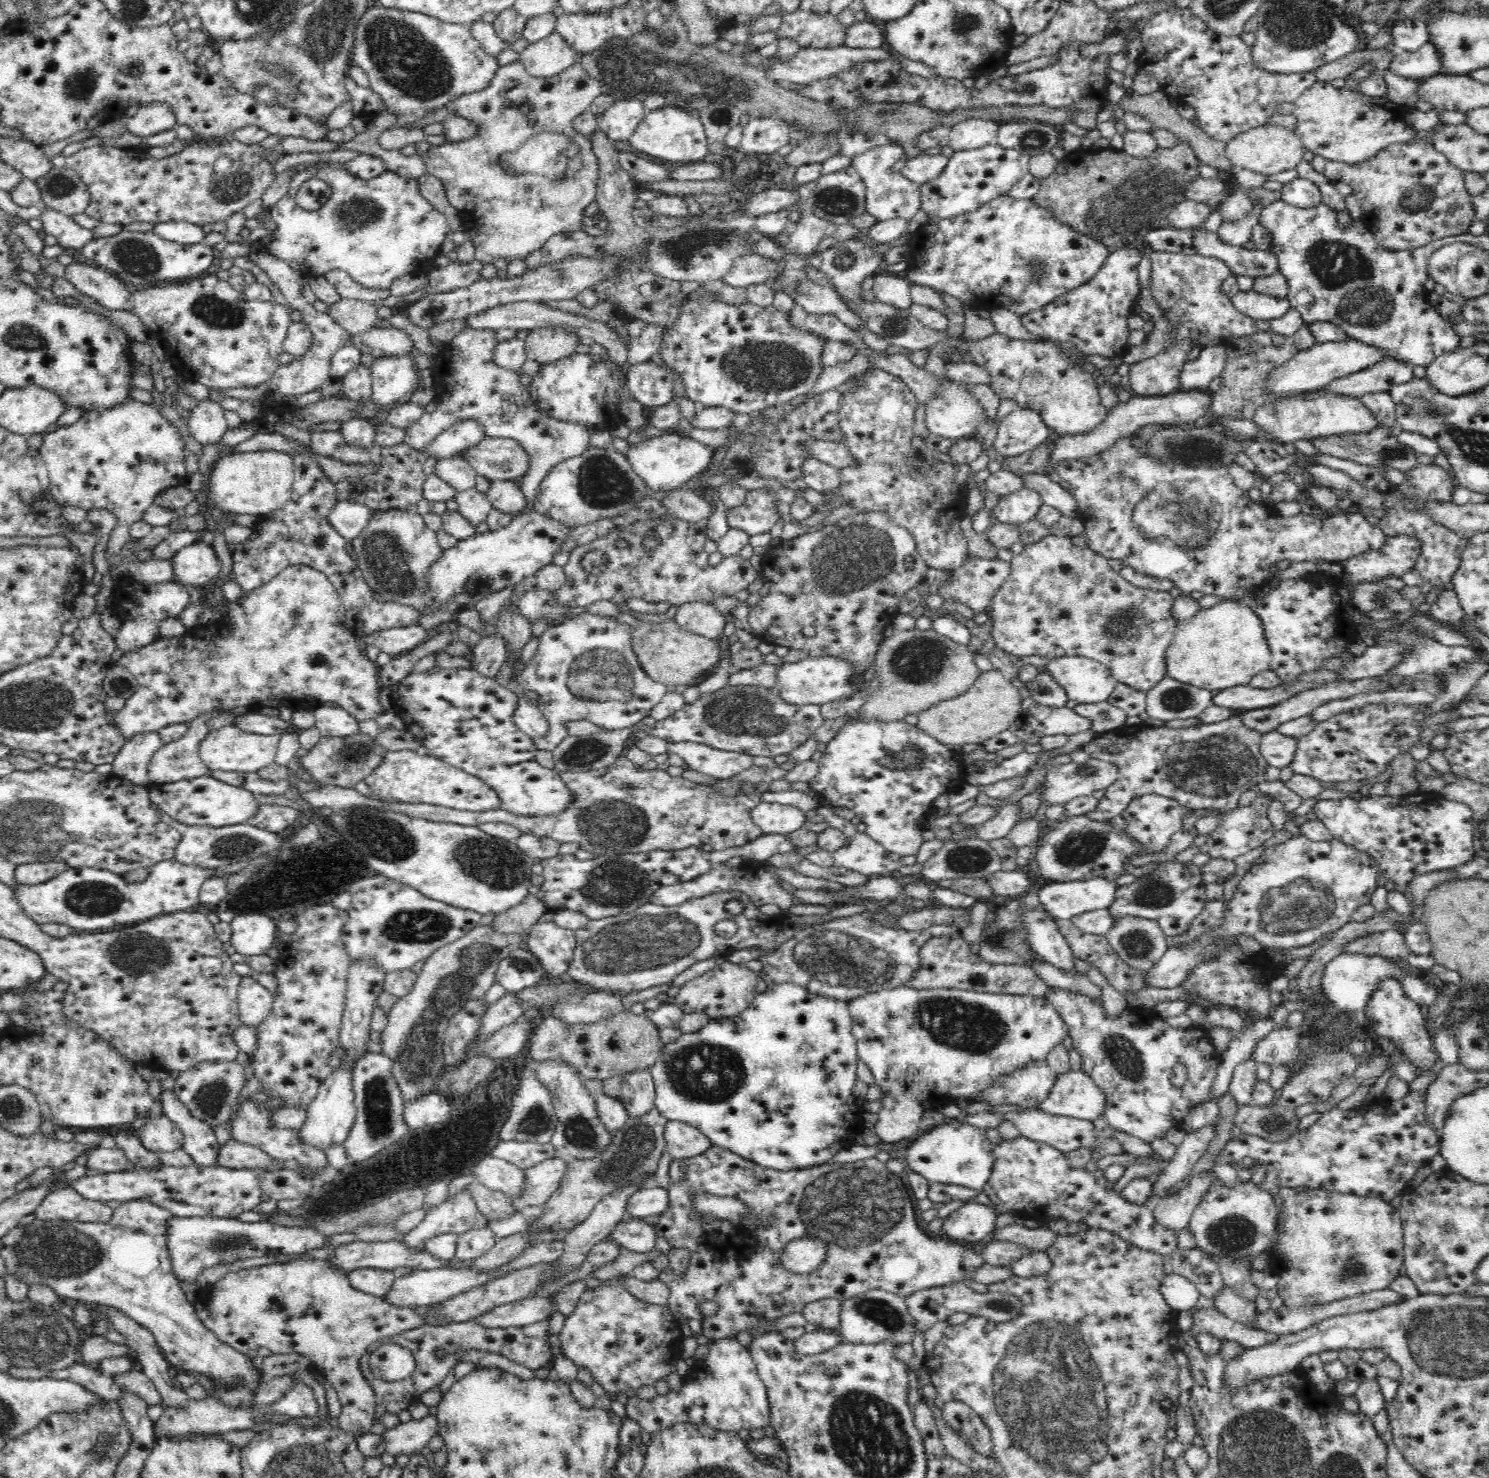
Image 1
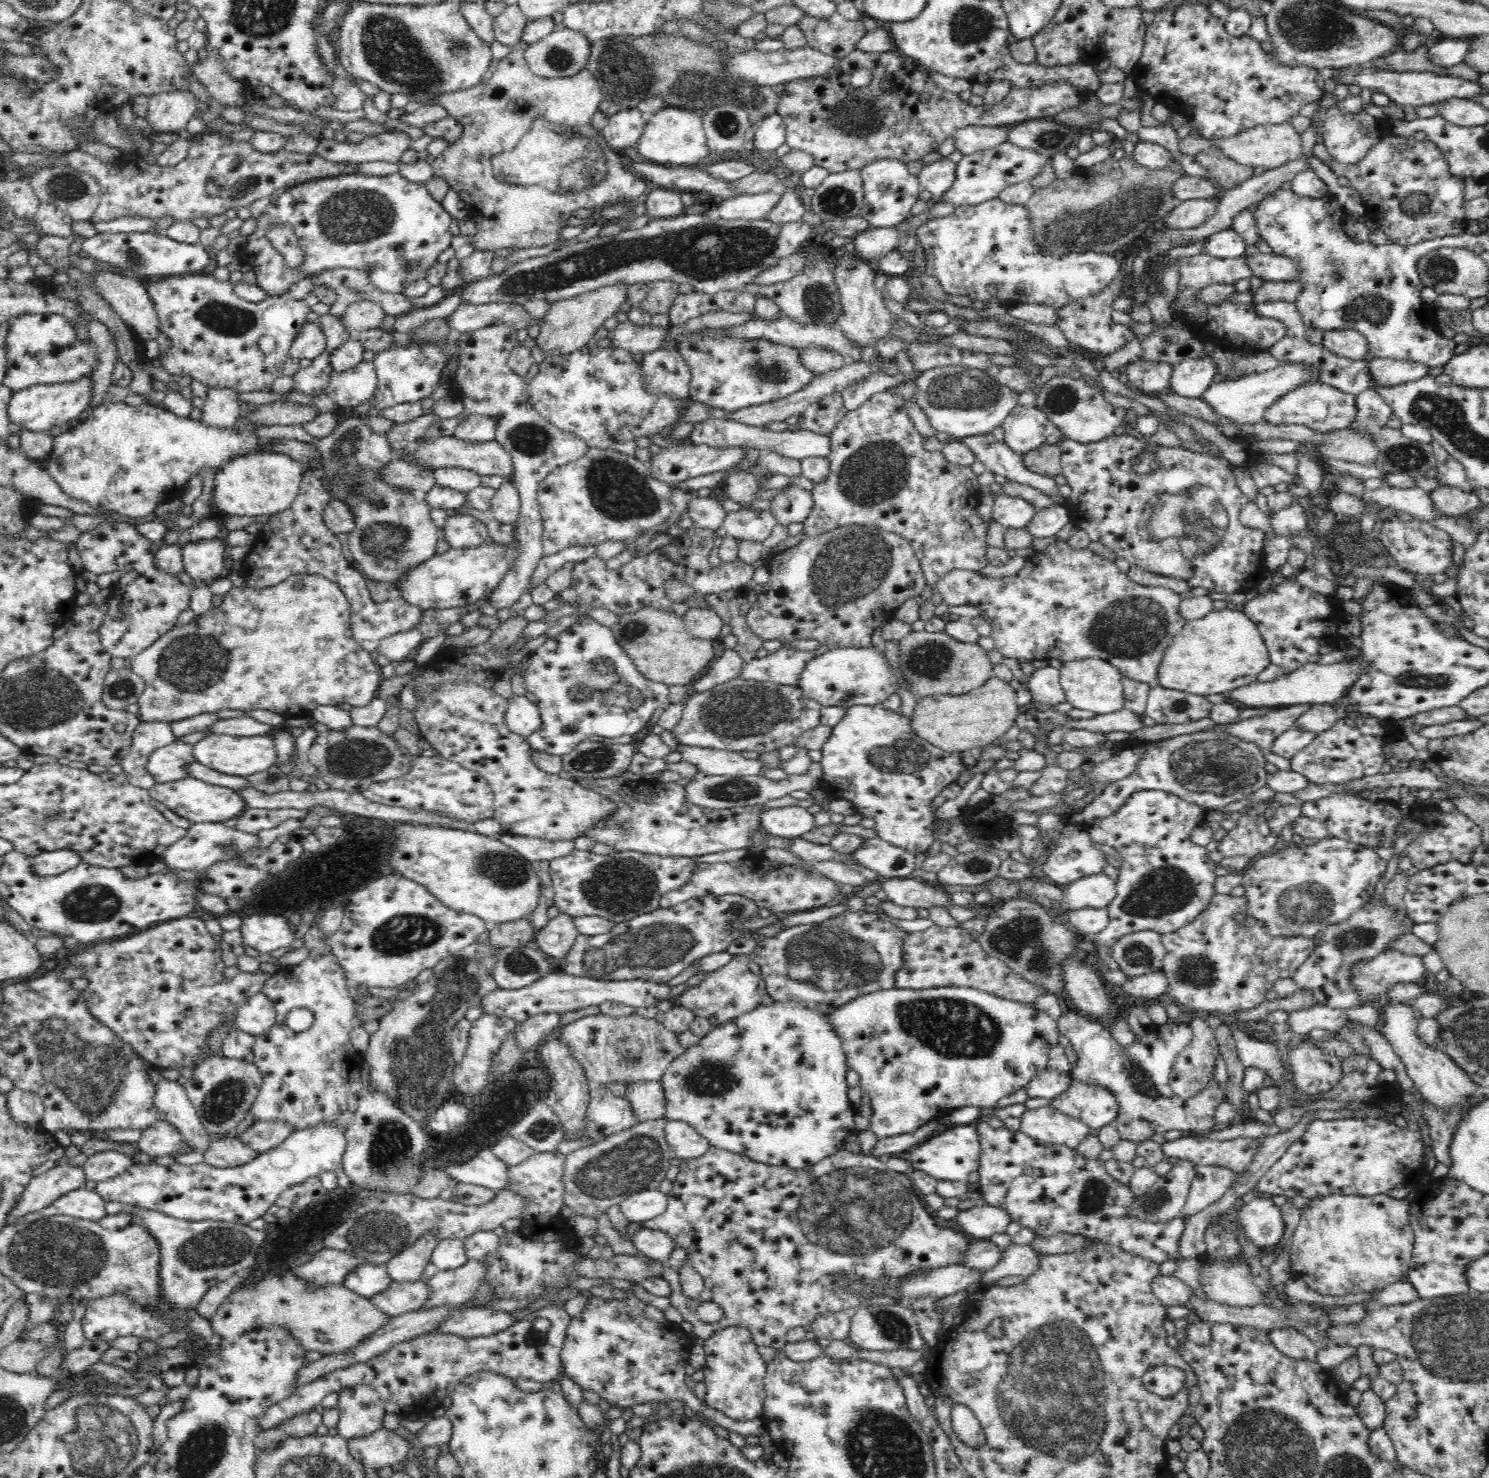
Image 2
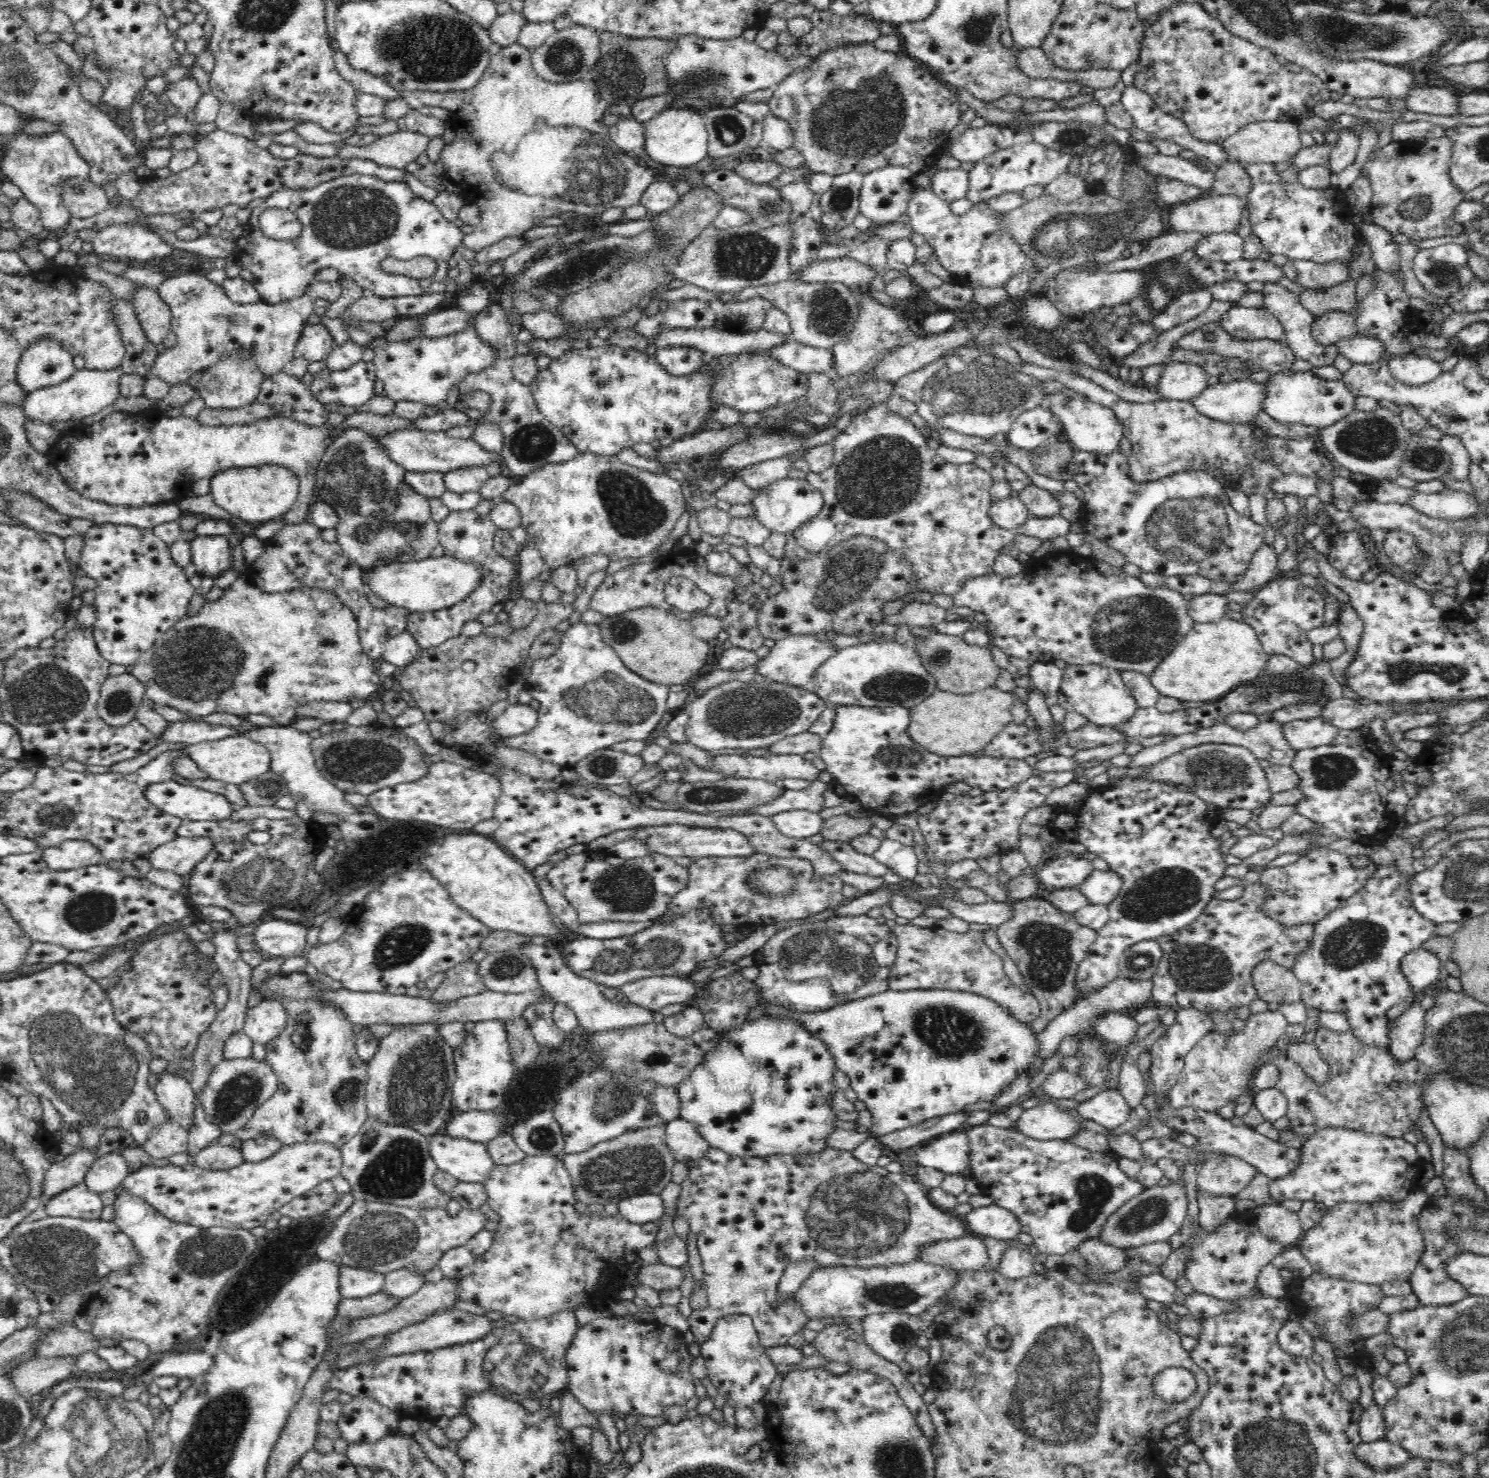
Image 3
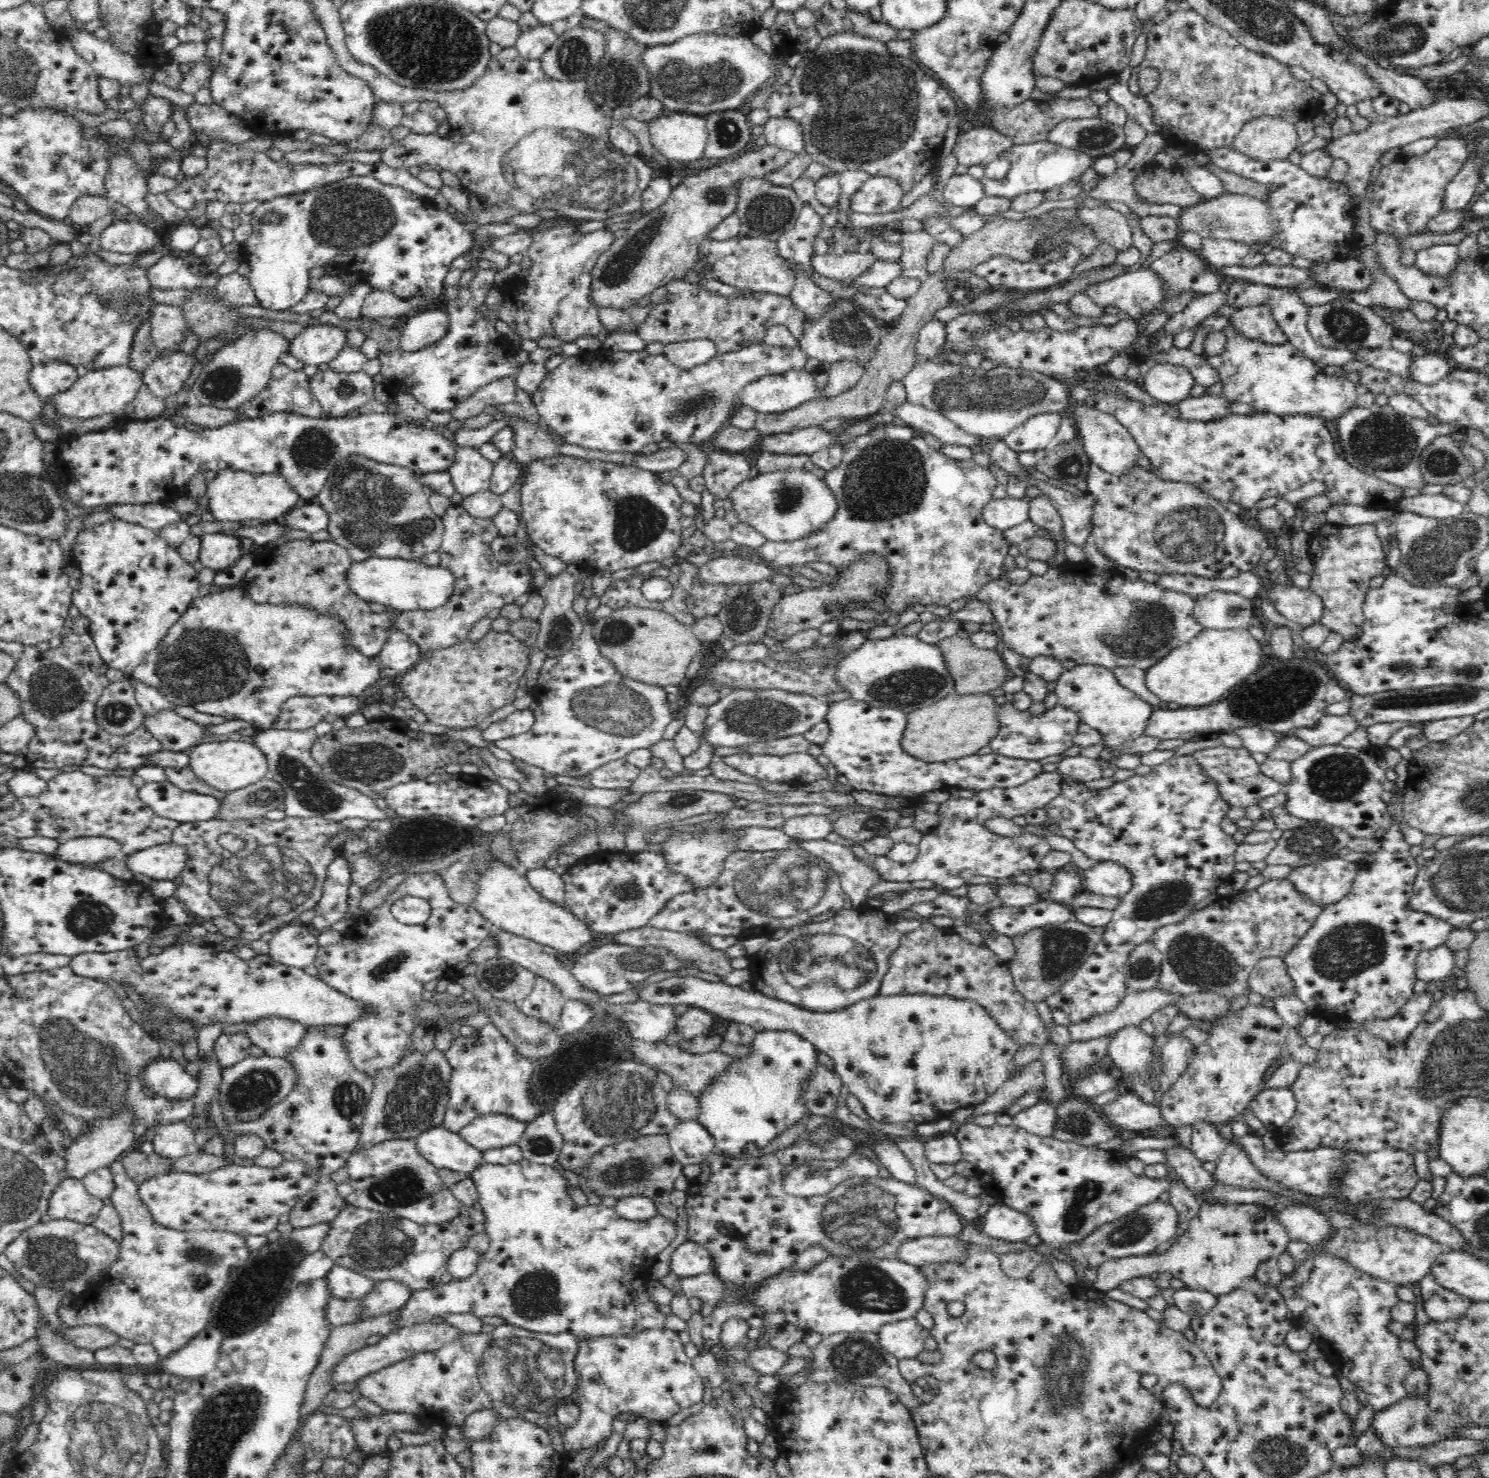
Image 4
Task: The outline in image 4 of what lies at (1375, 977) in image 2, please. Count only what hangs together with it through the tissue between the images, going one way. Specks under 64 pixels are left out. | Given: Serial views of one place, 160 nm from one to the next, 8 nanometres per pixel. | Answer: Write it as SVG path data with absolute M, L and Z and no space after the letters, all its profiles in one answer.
M1443 945L1432 950L1424 950L1420 952L1414 968L1416 979L1427 983L1441 983L1441 980L1457 971L1455 954Z

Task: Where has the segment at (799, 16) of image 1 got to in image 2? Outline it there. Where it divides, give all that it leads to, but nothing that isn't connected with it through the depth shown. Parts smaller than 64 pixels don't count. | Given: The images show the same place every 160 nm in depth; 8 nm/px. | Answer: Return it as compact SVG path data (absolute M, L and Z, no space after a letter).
M838 11L828 19L816 19L806 13L803 15L804 18L796 22L795 26L804 33L807 46L839 59L856 49L858 40L866 34L862 18L850 21L844 19Z

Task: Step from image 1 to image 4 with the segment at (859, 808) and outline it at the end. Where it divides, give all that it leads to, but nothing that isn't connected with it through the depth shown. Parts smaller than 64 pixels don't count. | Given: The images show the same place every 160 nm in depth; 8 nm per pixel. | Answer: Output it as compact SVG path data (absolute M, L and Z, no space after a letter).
M856 700L829 703L827 722L831 733L821 744L822 754L836 768L836 780L850 784L854 790L884 794L918 804L924 792L958 789L985 791L1020 786L1036 778L1045 767L1040 761L1010 758L994 752L974 754L946 762L928 762L908 753L902 747L907 728L907 713L892 707L875 707Z

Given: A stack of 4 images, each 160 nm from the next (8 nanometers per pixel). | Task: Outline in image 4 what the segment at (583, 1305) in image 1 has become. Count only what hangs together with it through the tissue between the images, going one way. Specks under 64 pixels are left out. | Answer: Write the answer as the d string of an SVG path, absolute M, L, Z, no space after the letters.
M665 1326L582 1339L574 1357L577 1385L573 1401L580 1408L580 1416L575 1427L568 1428L562 1434L566 1454L572 1455L583 1448L596 1448L603 1441L607 1441L612 1434L612 1426L616 1418L636 1416L663 1424L686 1408L702 1404L706 1393L702 1385L703 1378L694 1369L693 1360L688 1358L684 1347L678 1332L669 1330Z

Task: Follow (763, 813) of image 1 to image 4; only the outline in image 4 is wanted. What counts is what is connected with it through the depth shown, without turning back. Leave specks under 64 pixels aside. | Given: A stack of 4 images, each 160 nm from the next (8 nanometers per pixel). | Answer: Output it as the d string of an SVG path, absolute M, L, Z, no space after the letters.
M807 814L786 818L781 829L793 839L822 840L833 831L833 822L826 815Z

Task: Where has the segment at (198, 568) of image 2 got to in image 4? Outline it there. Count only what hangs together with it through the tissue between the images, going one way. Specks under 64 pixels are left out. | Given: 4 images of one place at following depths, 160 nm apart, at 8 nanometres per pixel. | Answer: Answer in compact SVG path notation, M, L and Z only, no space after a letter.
M226 532L203 534L200 537L199 560L204 568L222 572L233 566L245 553L241 539Z

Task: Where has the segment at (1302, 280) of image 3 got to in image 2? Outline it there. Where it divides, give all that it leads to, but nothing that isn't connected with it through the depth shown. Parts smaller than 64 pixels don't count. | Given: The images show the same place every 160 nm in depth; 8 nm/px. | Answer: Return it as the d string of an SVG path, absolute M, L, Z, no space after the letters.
M1243 254L1244 262L1250 269L1251 276L1266 281L1297 280L1295 262L1284 255L1274 254Z

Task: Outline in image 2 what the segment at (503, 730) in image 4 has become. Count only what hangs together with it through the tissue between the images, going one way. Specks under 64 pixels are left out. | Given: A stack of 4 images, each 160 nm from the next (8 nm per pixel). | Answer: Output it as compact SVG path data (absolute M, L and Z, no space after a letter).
M514 693L508 698L505 722L510 730L525 737L543 726L538 705L524 695L518 696Z

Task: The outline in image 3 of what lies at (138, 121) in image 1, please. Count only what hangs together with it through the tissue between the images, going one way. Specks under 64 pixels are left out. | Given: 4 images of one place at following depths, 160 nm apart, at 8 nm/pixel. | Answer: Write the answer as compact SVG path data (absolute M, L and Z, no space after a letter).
M189 75L169 84L161 96L174 106L174 112L178 116L188 116L197 108L198 102L202 99L202 92L194 77Z

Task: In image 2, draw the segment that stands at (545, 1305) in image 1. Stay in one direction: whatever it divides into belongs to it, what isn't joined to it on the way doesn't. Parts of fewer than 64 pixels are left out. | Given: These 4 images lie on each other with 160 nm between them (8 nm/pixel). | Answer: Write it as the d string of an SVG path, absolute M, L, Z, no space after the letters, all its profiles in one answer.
M492 1307L462 1308L434 1331L456 1333L464 1337L488 1336L514 1326L515 1322L516 1318L506 1310L494 1311Z

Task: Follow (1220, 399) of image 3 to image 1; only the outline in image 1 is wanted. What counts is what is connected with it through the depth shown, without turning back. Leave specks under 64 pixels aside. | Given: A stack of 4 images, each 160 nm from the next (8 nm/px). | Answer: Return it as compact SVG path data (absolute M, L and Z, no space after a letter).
M1340 339L1337 341L1328 341L1323 343L1314 343L1310 348L1298 351L1290 360L1282 366L1282 368L1276 368L1264 388L1264 394L1282 395L1286 396L1288 393L1304 393L1313 391L1314 389L1325 387L1328 383L1331 383L1334 379L1339 379L1357 372L1364 370L1370 366L1378 365L1384 360L1390 360L1391 356L1386 353L1386 349L1382 347L1370 345L1370 343L1364 343L1360 339Z

